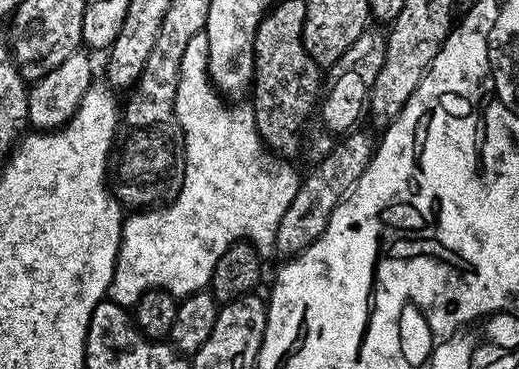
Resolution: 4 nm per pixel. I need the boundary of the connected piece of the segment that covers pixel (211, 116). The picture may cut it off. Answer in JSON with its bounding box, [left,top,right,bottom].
[108,32,300,307]

